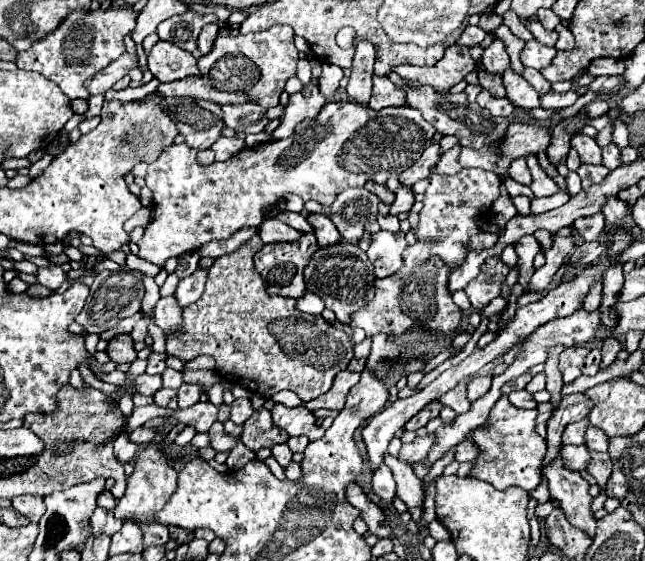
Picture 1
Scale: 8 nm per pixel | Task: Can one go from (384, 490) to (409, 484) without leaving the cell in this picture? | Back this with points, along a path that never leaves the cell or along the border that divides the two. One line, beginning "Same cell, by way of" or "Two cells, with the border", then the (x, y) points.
Two cells, with the border (383, 464), (389, 467), (389, 469), (391, 469), (391, 471), (393, 472), (393, 477), (396, 481), (396, 496)

